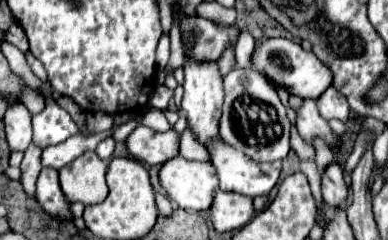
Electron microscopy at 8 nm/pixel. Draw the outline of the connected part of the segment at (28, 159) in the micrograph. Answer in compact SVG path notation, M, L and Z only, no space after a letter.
M30 145L30 147L26 149L24 159L22 159L20 164L20 171L22 171L20 183L22 183L22 187L24 187L24 193L30 195L30 197L36 195L36 181L40 175L40 171L42 171L42 165L40 165L40 153L42 153L40 147Z

